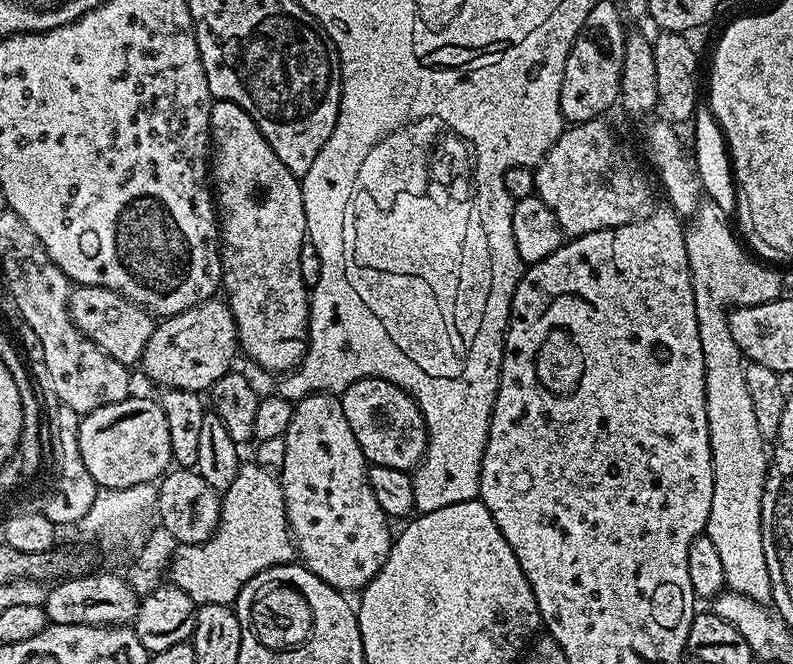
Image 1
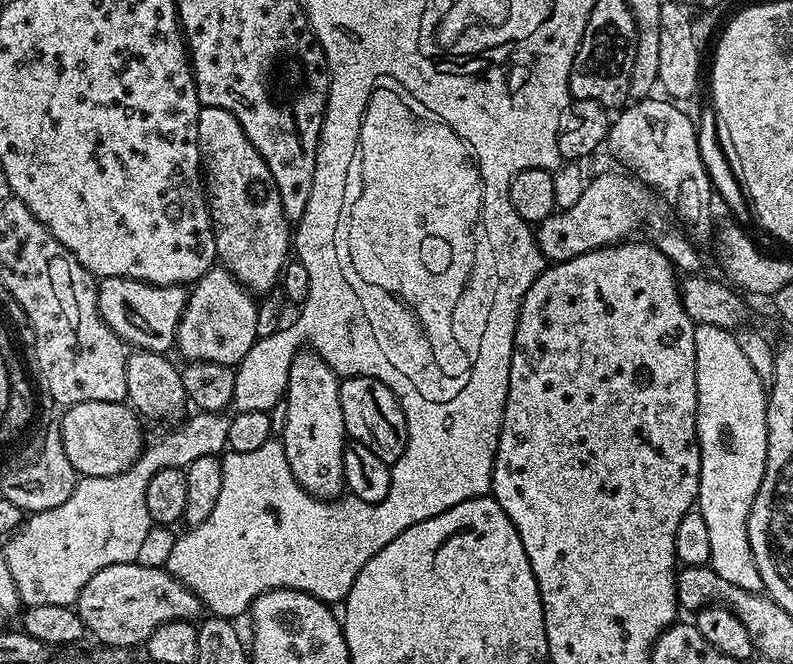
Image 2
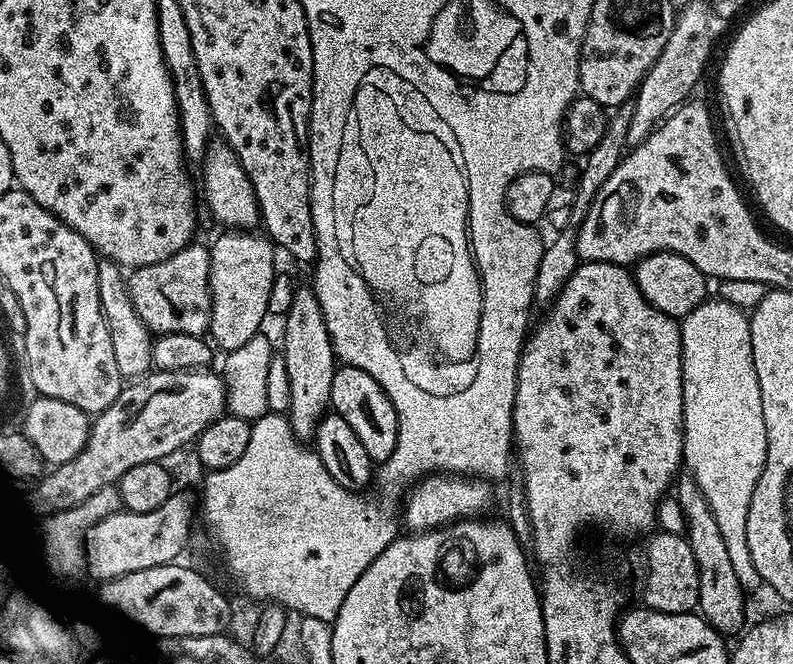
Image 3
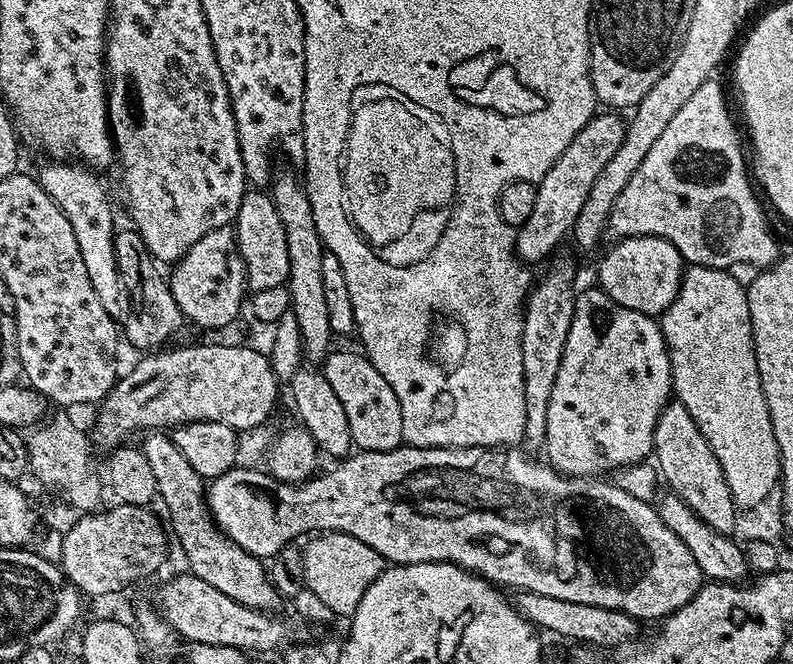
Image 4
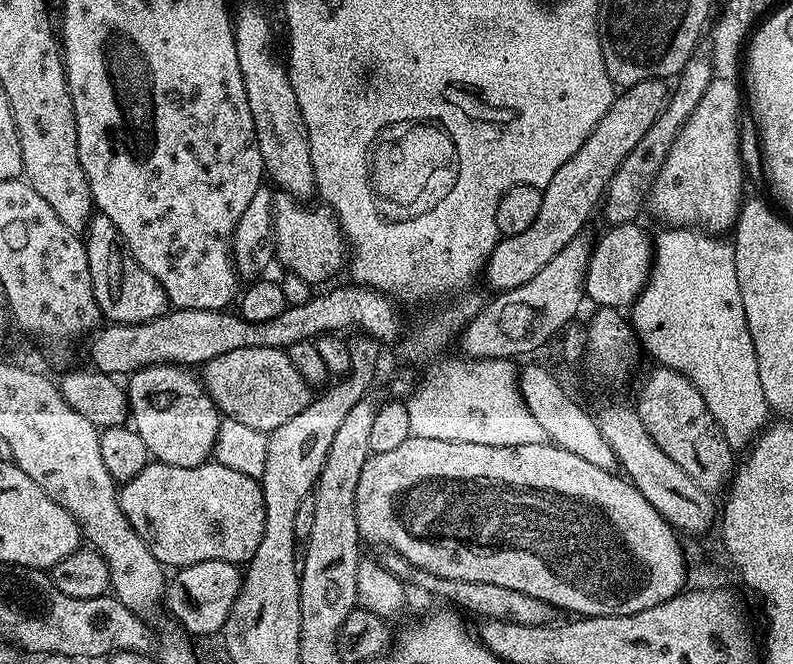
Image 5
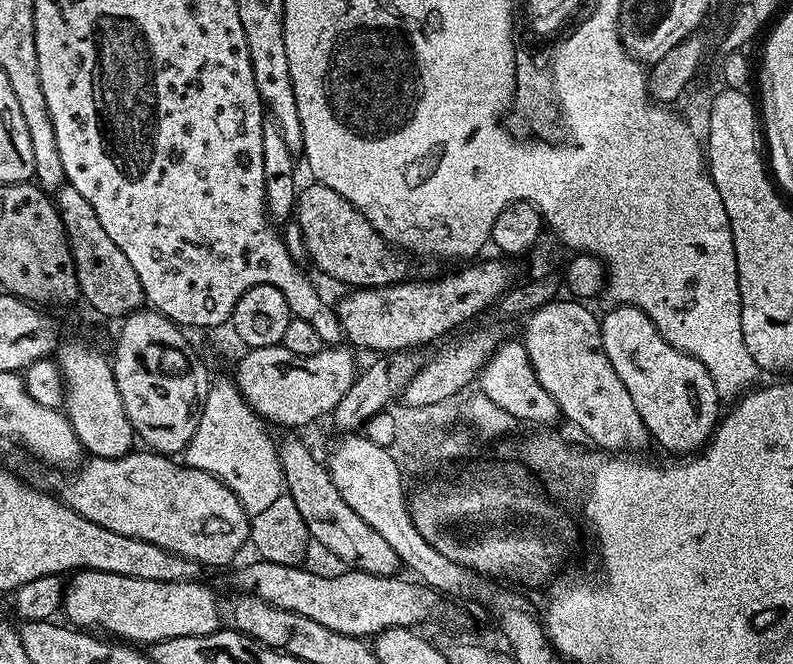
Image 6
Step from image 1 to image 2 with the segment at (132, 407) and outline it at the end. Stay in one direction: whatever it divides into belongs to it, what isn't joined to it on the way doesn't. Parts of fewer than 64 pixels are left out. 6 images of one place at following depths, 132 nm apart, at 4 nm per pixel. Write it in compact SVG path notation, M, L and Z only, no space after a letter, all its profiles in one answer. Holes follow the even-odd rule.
M82 402L69 405L58 427L66 456L83 477L114 476L130 467L143 448L141 417L127 403Z

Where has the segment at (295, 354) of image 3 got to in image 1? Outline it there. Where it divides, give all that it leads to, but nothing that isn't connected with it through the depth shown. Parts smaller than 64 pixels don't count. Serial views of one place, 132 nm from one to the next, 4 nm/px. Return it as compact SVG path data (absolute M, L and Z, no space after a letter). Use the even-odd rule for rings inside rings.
M313 392L295 401L290 426L283 435L286 442L286 458L278 470L278 479L285 500L285 518L288 530L296 546L299 559L322 582L334 586L345 594L364 589L378 574L392 549L394 532L388 529L390 518L378 506L368 481L369 461L364 458L350 422L346 422L346 410L341 397L327 392Z

